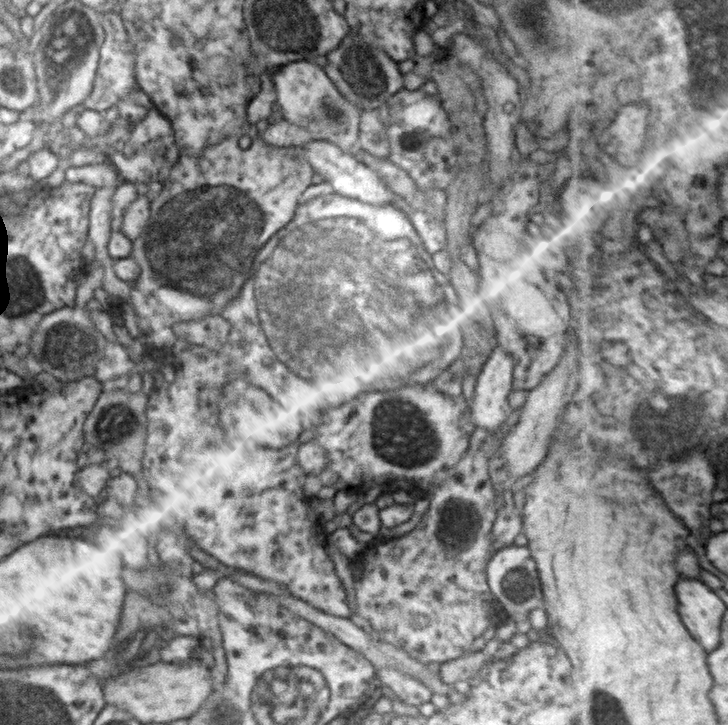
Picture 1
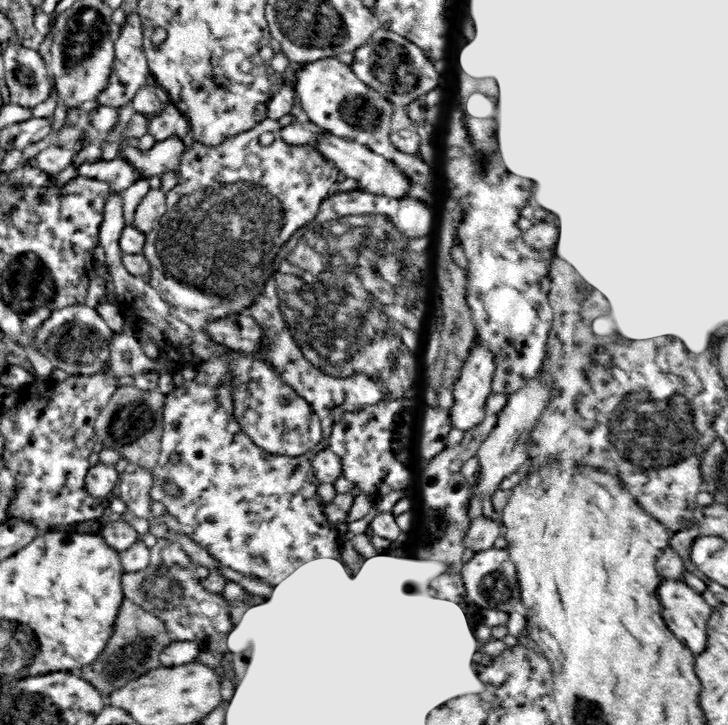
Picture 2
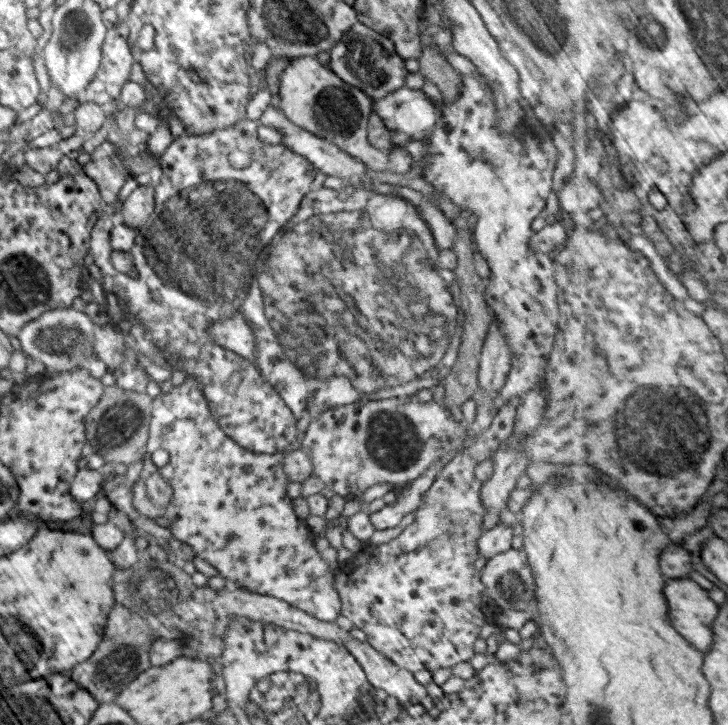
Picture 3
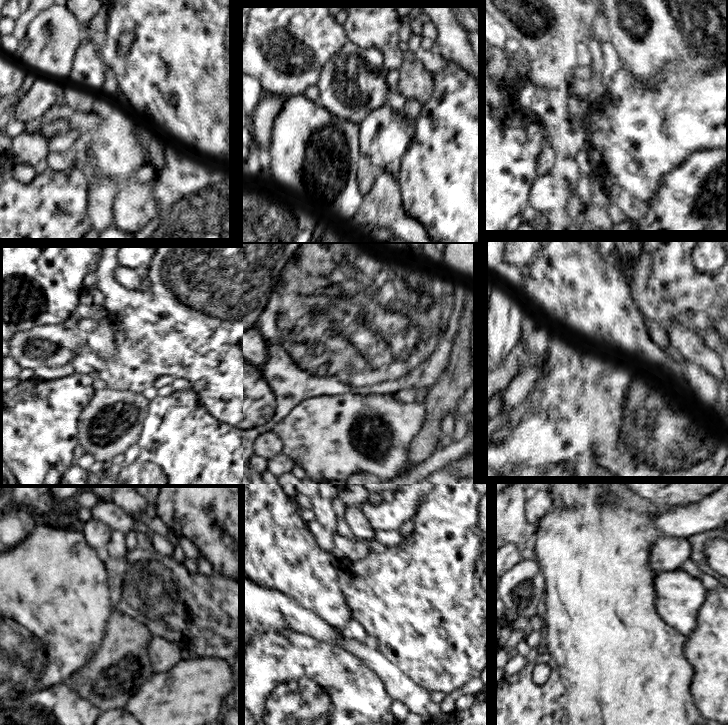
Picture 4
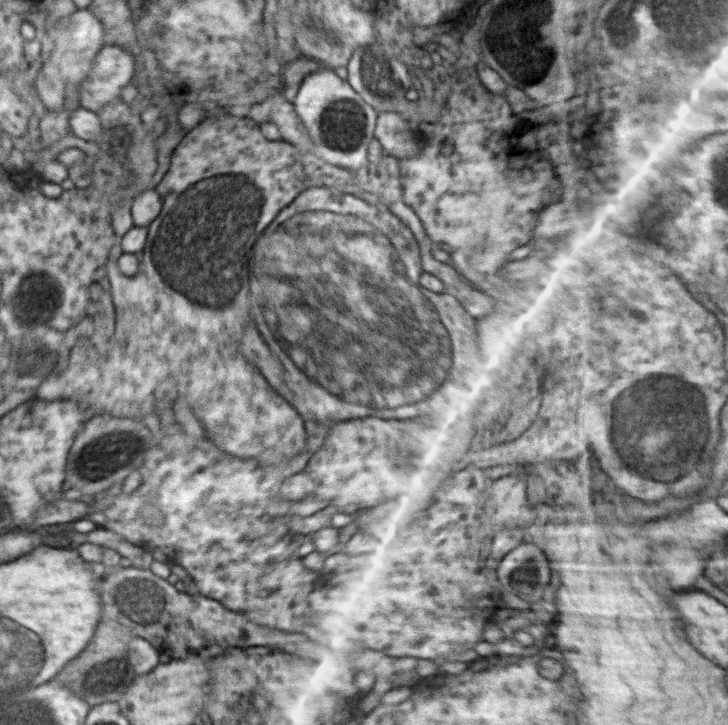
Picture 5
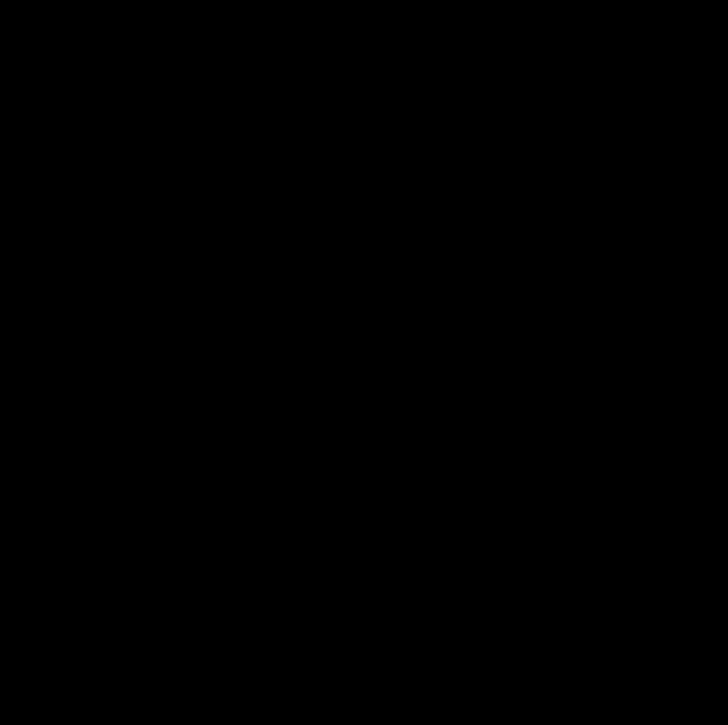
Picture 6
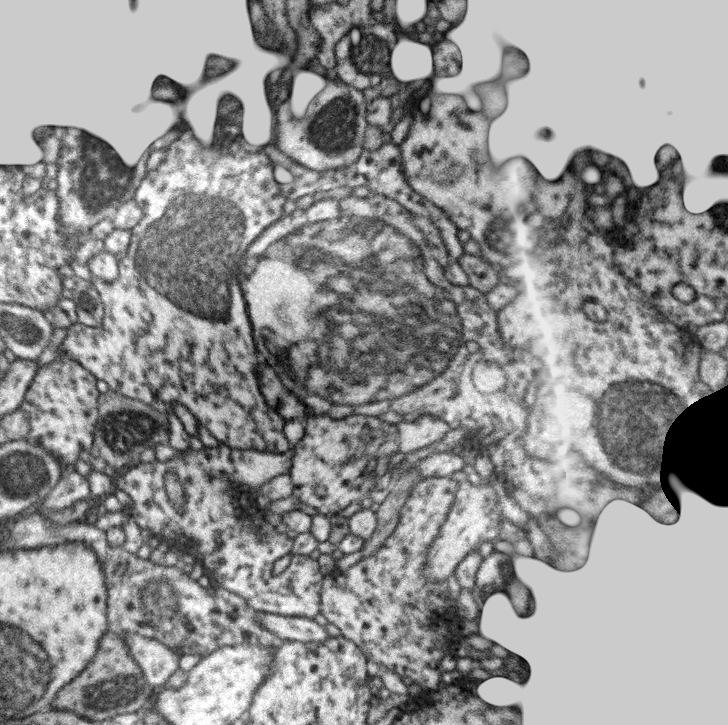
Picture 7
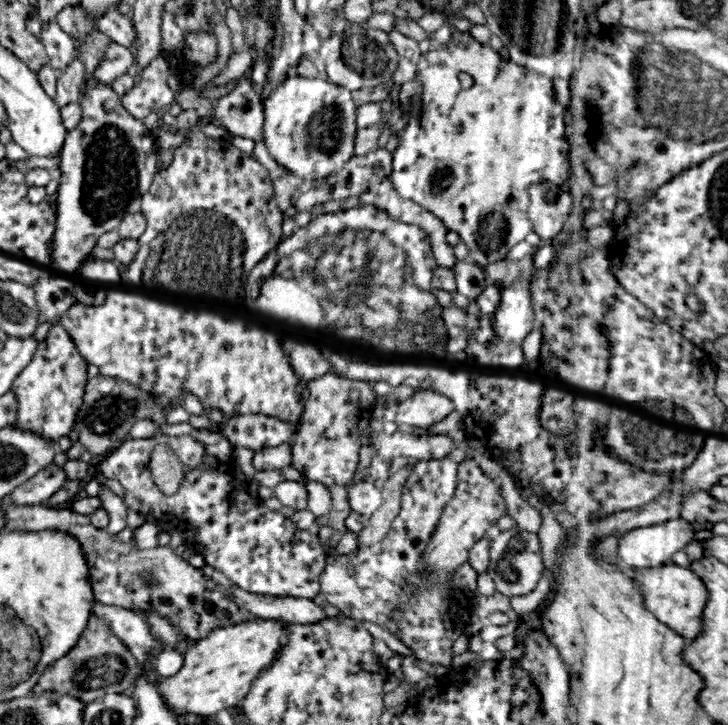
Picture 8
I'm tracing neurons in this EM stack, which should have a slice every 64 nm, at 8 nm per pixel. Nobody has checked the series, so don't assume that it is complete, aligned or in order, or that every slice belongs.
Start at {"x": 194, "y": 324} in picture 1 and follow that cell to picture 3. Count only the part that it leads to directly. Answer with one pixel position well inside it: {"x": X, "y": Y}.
{"x": 232, "y": 333}

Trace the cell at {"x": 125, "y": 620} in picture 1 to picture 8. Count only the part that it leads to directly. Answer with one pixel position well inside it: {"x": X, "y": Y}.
{"x": 98, "y": 665}

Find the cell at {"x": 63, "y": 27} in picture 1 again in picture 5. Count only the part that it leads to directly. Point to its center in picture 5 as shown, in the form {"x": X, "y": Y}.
{"x": 77, "y": 37}

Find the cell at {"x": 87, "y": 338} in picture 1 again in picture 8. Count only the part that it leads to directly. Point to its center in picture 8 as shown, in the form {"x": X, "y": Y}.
{"x": 12, "y": 306}

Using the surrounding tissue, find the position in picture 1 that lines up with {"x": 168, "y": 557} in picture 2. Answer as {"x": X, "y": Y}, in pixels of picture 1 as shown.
{"x": 163, "y": 551}

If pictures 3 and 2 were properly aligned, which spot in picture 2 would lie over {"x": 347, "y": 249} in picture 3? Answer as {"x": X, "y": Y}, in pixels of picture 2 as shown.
{"x": 367, "y": 250}

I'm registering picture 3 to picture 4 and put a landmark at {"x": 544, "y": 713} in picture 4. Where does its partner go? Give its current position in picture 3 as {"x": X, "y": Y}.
{"x": 538, "y": 708}

